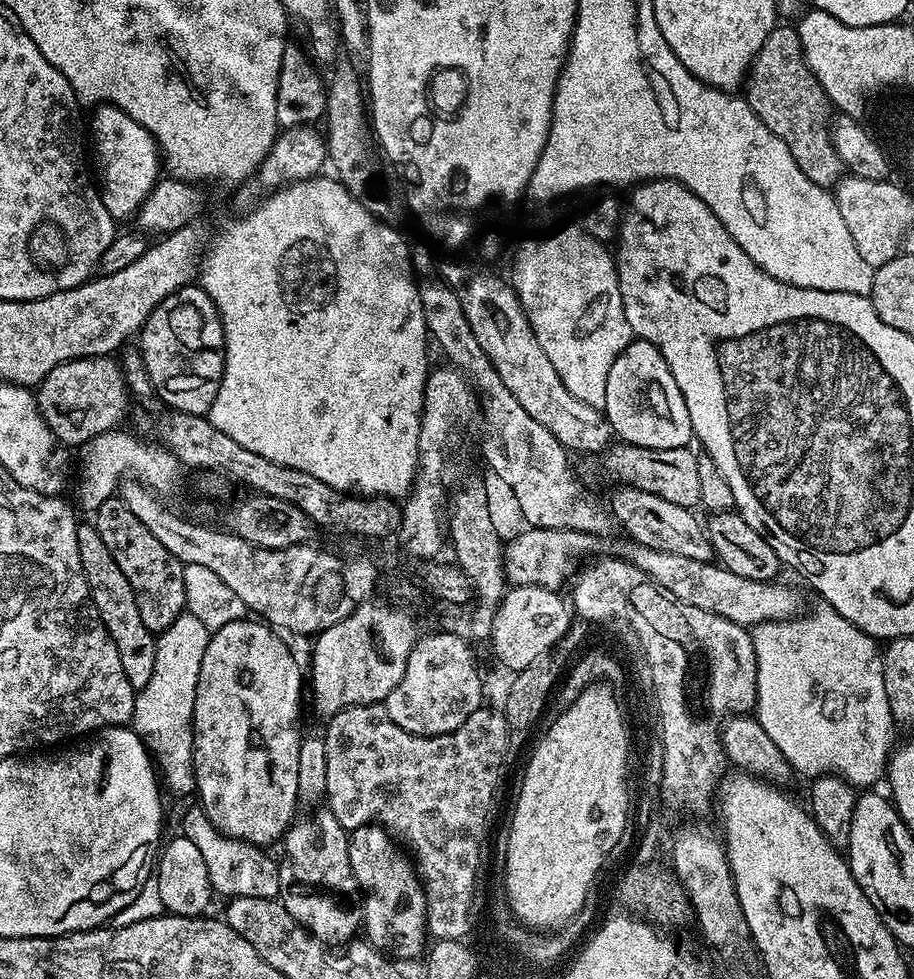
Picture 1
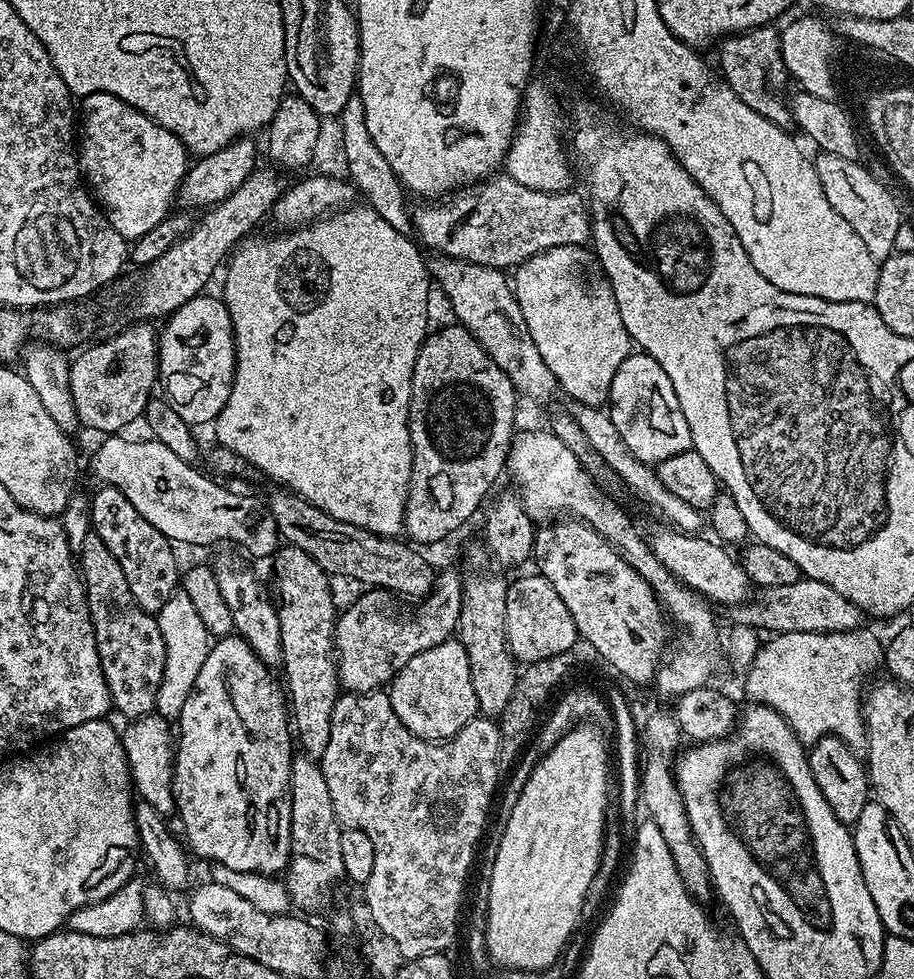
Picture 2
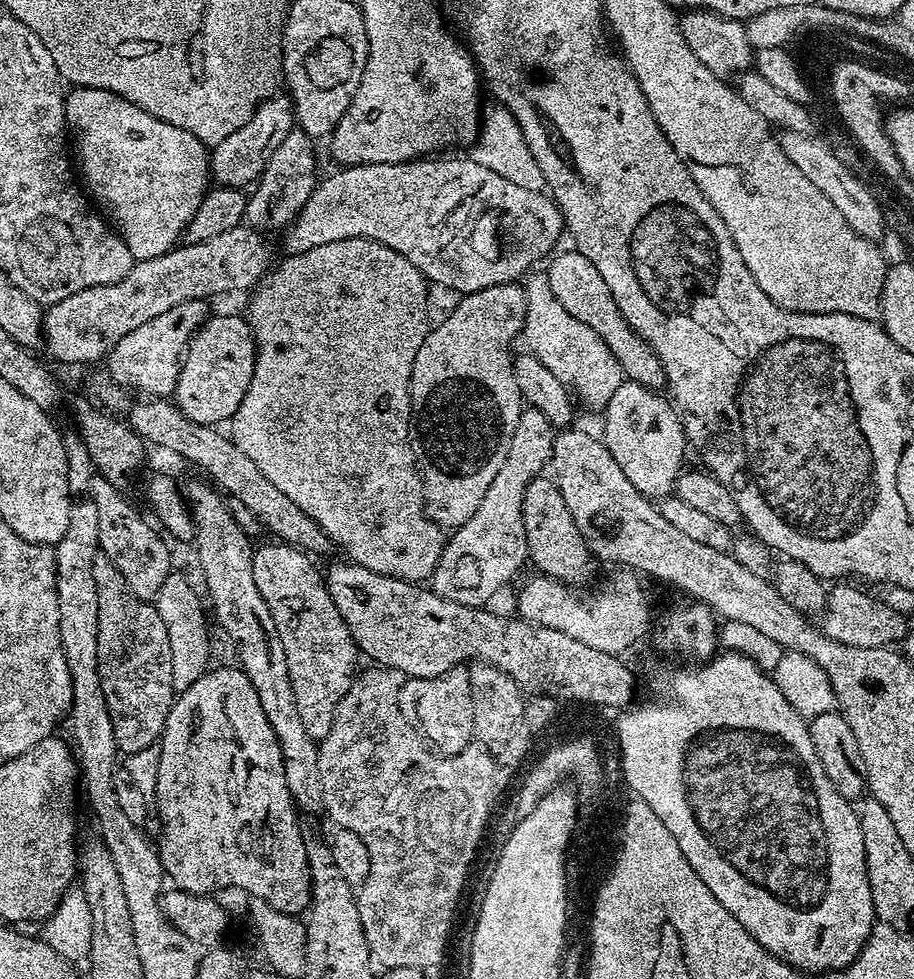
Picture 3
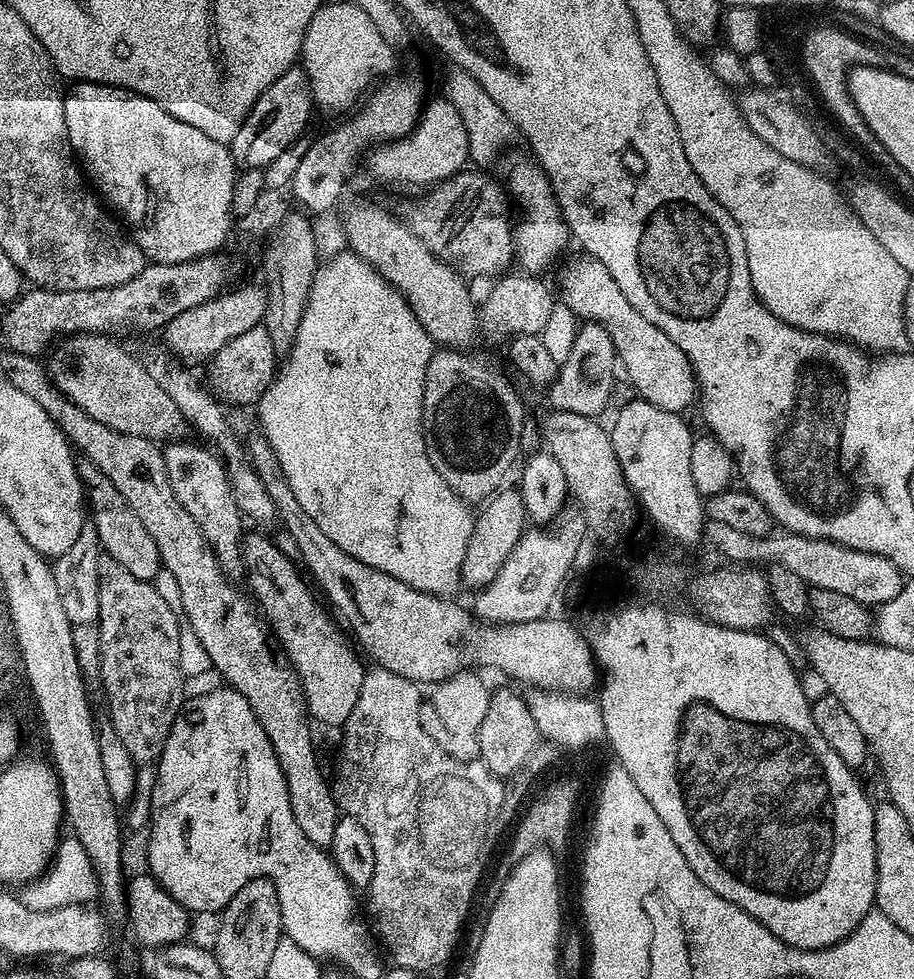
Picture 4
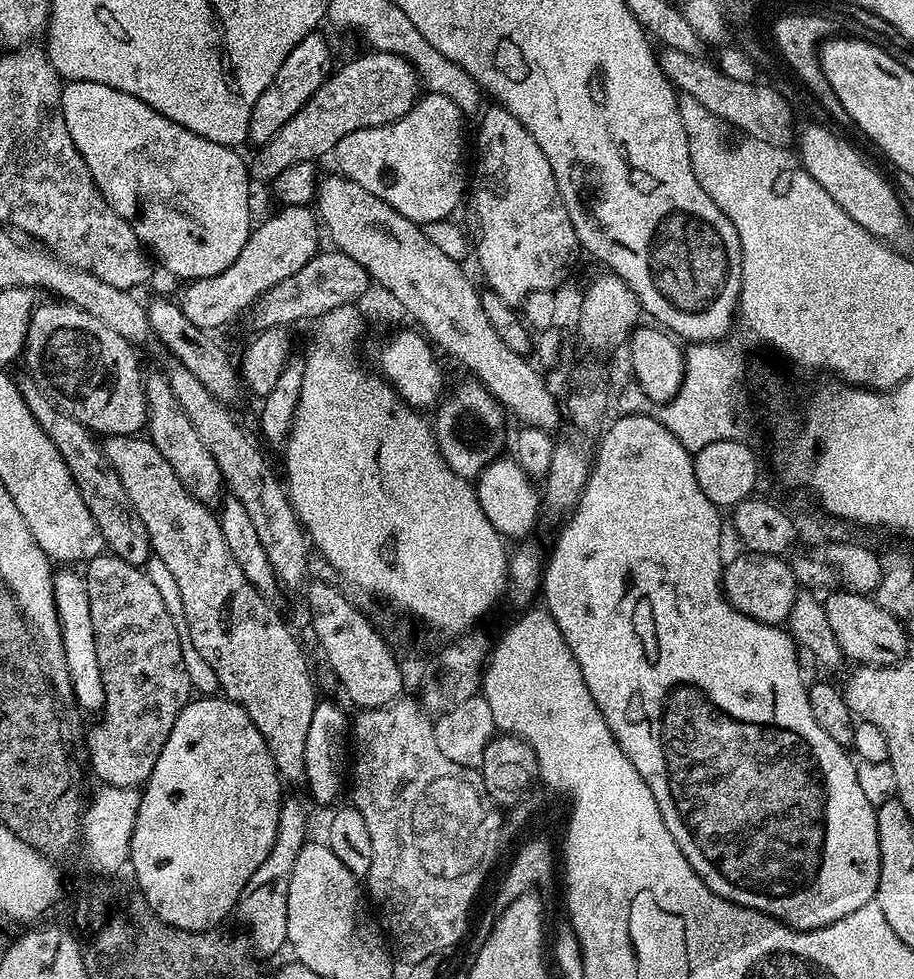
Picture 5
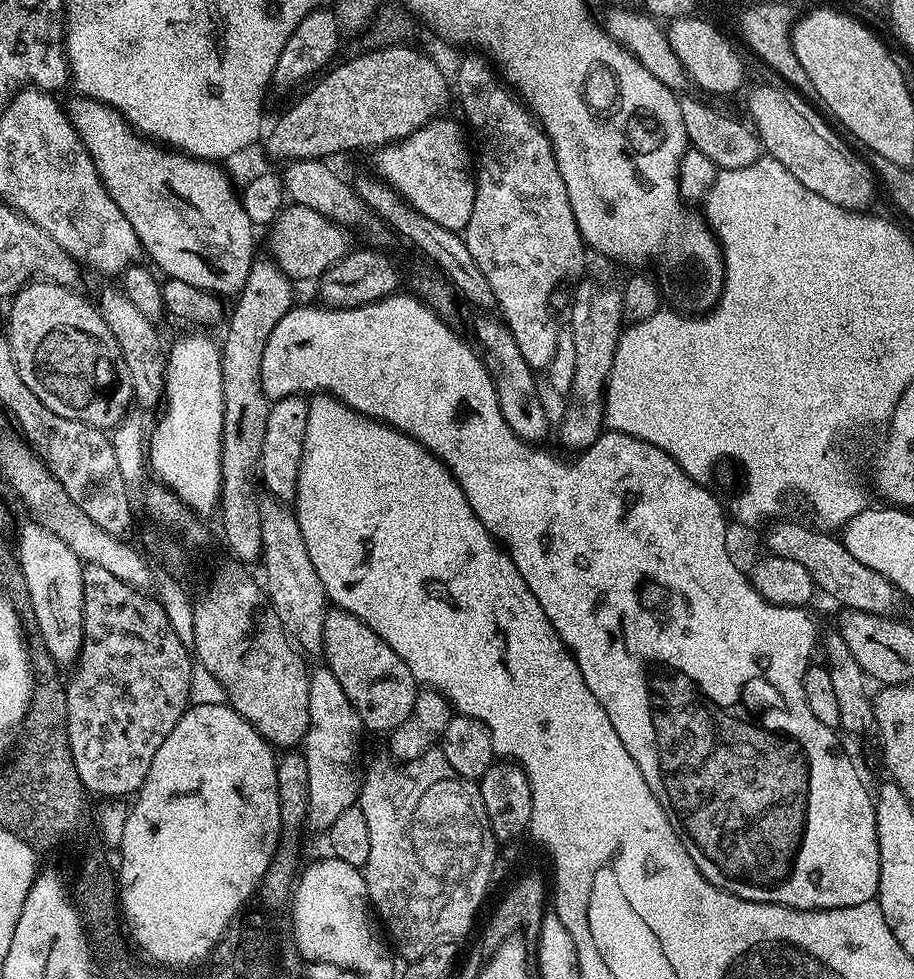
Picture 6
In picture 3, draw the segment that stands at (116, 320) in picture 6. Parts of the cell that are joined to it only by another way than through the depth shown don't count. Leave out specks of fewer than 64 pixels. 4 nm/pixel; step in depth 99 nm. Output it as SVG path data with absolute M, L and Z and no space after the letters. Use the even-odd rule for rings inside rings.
M200 479L184 484L182 493L195 524L196 556L200 559L200 572L216 611L216 620L221 630L236 643L239 667L250 678L258 700L262 702L262 710L278 738L286 770L286 786L293 804L301 813L319 813L324 807L322 774L318 770L320 746L317 740L310 738L298 715L294 686L290 686L290 670L286 670L286 650L282 650L282 638L278 638L278 626L274 626L266 598L258 594L254 582L253 537L244 534L242 527L238 526L237 517L228 509L229 501L207 479Z

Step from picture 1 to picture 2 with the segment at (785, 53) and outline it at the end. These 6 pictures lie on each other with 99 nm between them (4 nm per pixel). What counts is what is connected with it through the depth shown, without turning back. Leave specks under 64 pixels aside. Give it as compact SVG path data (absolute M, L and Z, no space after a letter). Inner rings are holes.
M761 26L749 28L747 32L733 34L719 41L720 68L719 75L762 118L774 122L779 128L787 129L792 124L792 109L789 101L780 97L784 88L786 73L780 49L780 34L775 27Z

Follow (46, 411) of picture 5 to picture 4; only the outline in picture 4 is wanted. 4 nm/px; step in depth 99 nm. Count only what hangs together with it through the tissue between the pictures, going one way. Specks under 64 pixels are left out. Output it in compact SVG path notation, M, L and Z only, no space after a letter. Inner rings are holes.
M81 459L76 465L76 472L80 475L86 504L90 509L90 523L98 530L101 549L107 556L114 558L114 562L118 562L118 566L130 570L130 574L134 574L134 578L142 578L149 582L155 581L156 575L162 570L158 546L154 546L154 538L150 538L150 534L147 532L146 526L142 526L138 514L134 514L134 510L130 510L126 498L122 498L122 494L118 494L114 482L110 482L110 478L106 478L106 474L102 474L102 470L98 470L98 466L94 466L94 462Z

